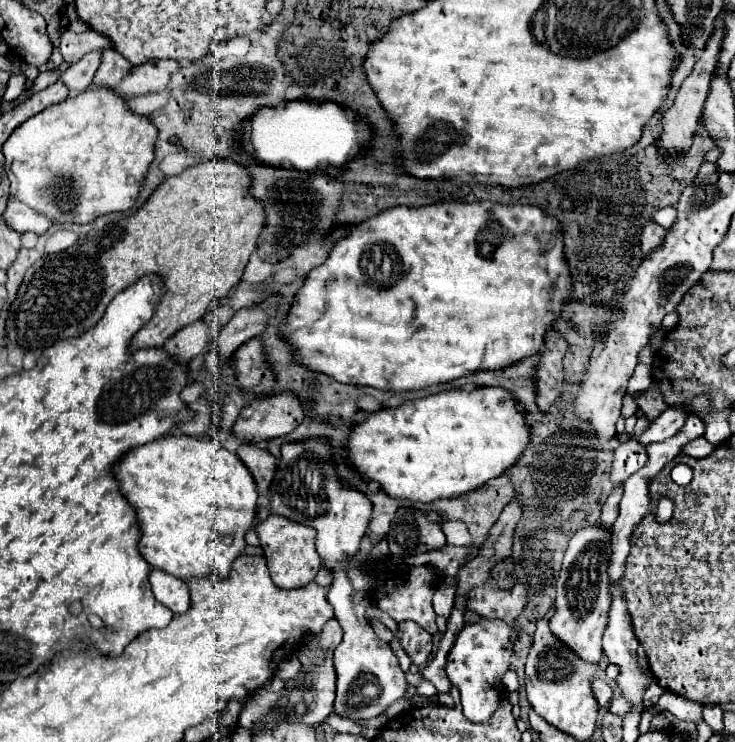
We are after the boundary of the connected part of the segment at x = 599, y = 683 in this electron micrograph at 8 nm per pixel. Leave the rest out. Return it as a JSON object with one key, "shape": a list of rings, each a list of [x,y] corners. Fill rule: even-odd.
{"shape":[[[594,678],[592,680],[592,692],[594,692],[594,698],[600,706],[608,706],[610,698],[612,698],[612,688],[608,682],[600,680],[600,678]]]}

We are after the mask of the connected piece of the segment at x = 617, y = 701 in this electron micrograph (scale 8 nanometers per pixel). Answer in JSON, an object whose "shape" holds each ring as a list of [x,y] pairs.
{"shape":[[[622,696],[617,697],[610,702],[610,708],[608,708],[612,714],[618,714],[618,716],[624,716],[631,710],[631,704]]]}

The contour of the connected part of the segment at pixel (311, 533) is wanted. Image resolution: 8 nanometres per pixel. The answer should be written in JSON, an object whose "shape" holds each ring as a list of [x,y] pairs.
{"shape":[[[268,516],[264,522],[256,526],[256,534],[260,540],[260,546],[264,550],[270,576],[276,586],[280,588],[300,588],[314,580],[316,572],[320,570],[320,556],[314,546],[316,530],[304,524],[296,524],[284,516]]]}

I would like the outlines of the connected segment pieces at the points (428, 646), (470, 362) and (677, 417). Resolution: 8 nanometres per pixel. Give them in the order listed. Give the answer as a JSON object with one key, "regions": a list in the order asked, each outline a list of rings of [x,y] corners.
{"regions":[[[[416,622],[398,624],[398,640],[416,666],[424,666],[432,654],[432,636]]],[[[438,202],[420,208],[408,208],[408,206],[388,208],[356,224],[346,238],[342,238],[332,246],[328,260],[320,264],[316,270],[310,270],[306,274],[304,284],[294,294],[294,302],[288,310],[286,320],[278,326],[278,336],[292,346],[292,354],[296,362],[304,362],[304,366],[308,366],[310,370],[328,374],[330,378],[336,378],[336,382],[342,384],[372,386],[378,390],[394,390],[394,392],[418,390],[432,384],[450,382],[454,378],[474,374],[480,370],[504,368],[508,364],[514,364],[516,360],[522,360],[524,356],[538,354],[540,346],[544,344],[544,334],[552,328],[552,320],[554,320],[554,314],[548,312],[550,306],[548,292],[552,292],[552,286],[556,284],[570,288],[570,272],[564,260],[562,240],[556,238],[556,244],[542,242],[542,236],[556,230],[558,230],[556,220],[544,216],[544,212],[536,206],[502,206],[492,202],[472,202],[472,204]]],[[[668,408],[668,410],[664,410],[660,414],[660,418],[656,418],[654,422],[650,422],[650,426],[640,436],[634,436],[634,440],[638,440],[642,446],[648,446],[652,442],[668,440],[668,438],[672,438],[674,434],[680,432],[680,428],[686,422],[686,416],[688,414],[684,410]]]]}

